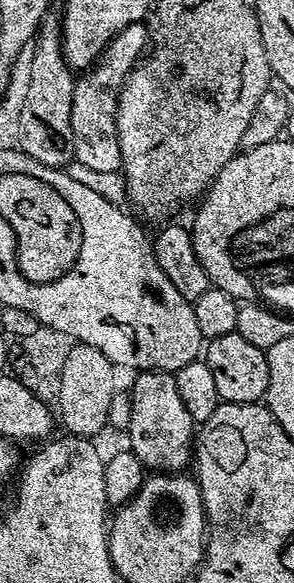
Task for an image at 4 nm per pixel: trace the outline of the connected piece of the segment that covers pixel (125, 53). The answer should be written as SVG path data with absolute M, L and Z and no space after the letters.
M144 22L121 31L103 48L97 62L76 80L71 97L71 137L73 158L79 165L87 165L99 173L121 171L121 154L117 136L117 98L139 60L150 46L149 31Z

